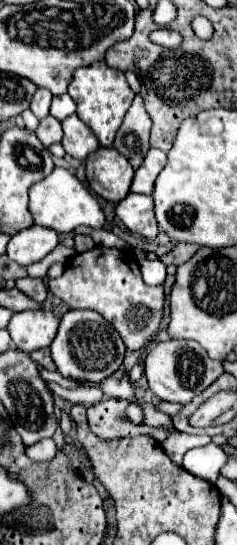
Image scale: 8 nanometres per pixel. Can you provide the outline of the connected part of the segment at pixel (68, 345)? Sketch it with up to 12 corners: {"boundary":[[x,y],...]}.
{"boundary":[[97,311],[61,317],[51,357],[63,377],[99,383],[125,345]]}

